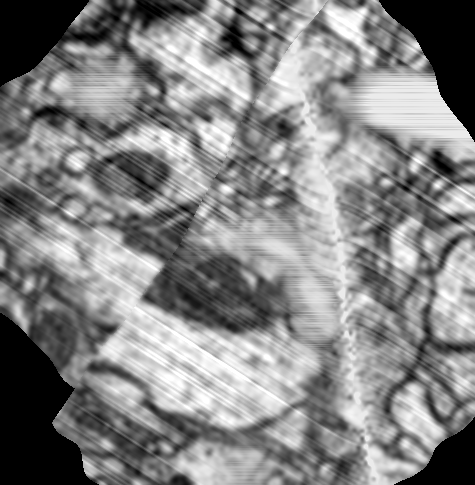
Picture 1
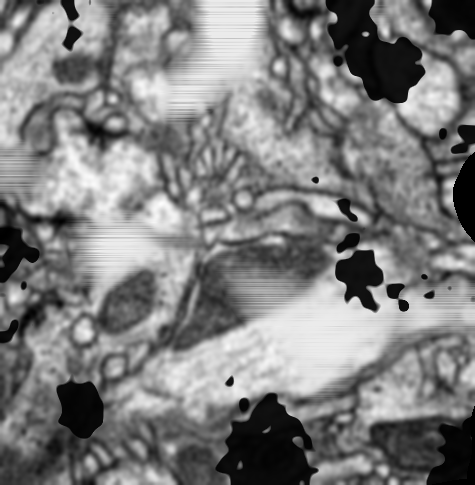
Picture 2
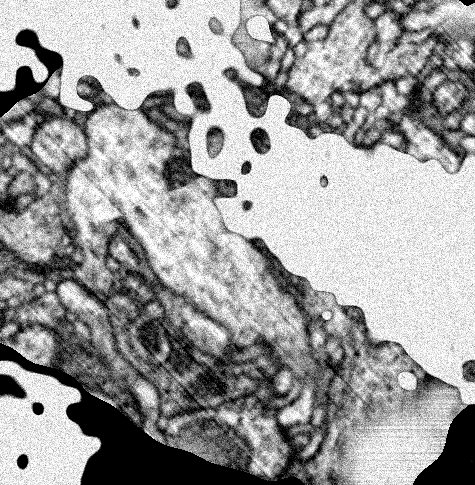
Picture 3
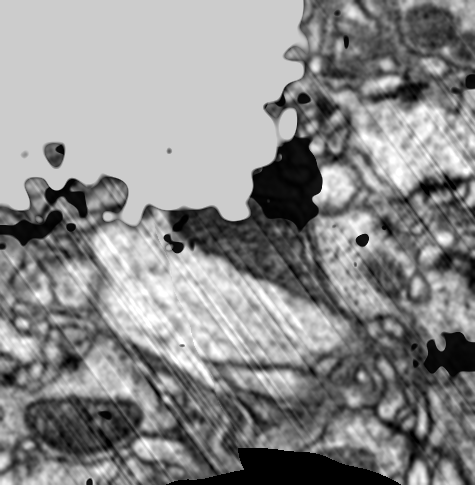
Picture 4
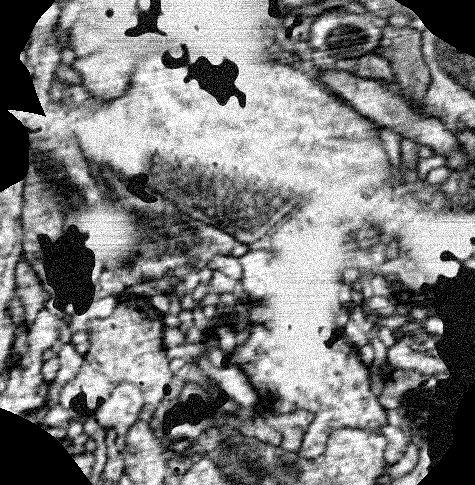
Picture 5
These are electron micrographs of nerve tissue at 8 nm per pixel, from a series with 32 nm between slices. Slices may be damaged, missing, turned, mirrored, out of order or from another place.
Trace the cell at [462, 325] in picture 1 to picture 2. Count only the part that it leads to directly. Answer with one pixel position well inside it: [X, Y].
[424, 89]

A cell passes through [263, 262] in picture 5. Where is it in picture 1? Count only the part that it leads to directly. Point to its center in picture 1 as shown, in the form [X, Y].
[216, 128]

